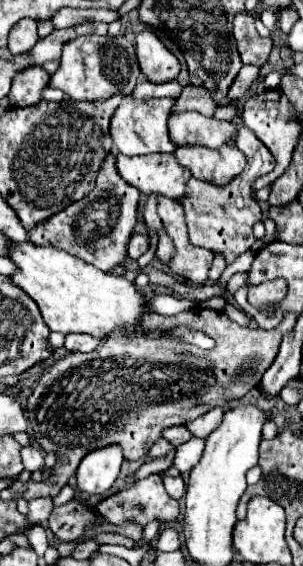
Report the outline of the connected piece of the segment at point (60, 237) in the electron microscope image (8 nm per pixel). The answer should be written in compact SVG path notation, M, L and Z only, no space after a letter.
M114 152L104 158L104 164L98 172L96 188L84 200L72 202L50 218L42 220L28 230L28 240L36 246L54 246L70 252L72 256L96 266L98 270L110 272L126 260L126 246L130 234L136 226L136 208L140 192L120 178L116 168Z

